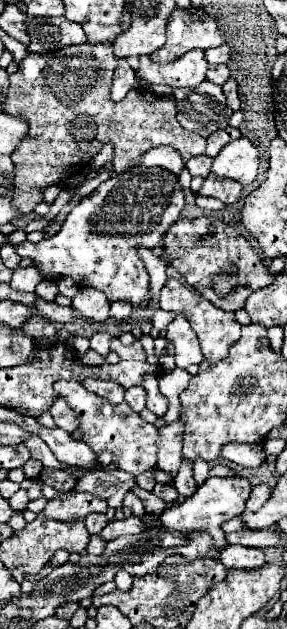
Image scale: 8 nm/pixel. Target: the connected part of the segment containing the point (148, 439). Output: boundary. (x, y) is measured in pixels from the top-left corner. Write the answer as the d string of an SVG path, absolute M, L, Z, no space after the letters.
M60 380L54 384L54 390L72 404L72 408L78 414L80 420L80 430L84 432L84 440L86 444L96 452L104 452L110 450L116 456L116 464L120 466L120 470L130 472L134 476L152 470L156 466L156 436L158 430L154 424L148 424L140 418L140 414L132 412L132 408L128 408L126 402L122 404L110 404L108 400L88 392L80 382L74 380Z

